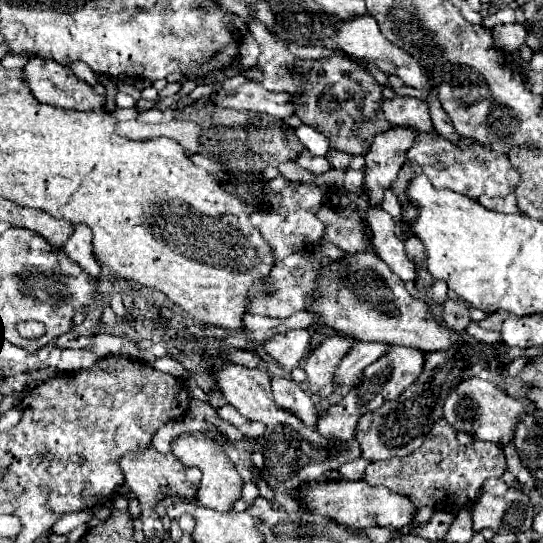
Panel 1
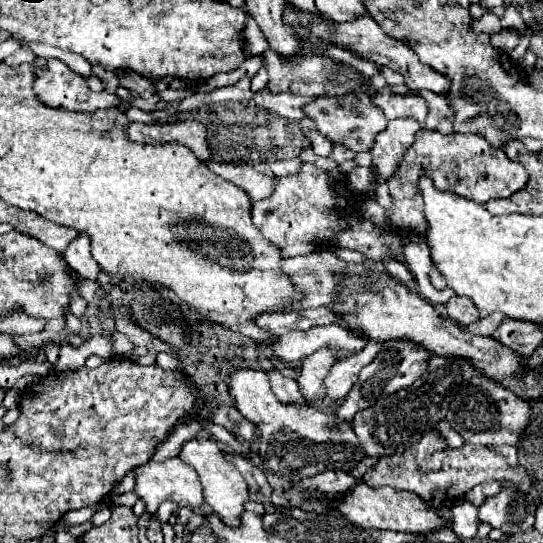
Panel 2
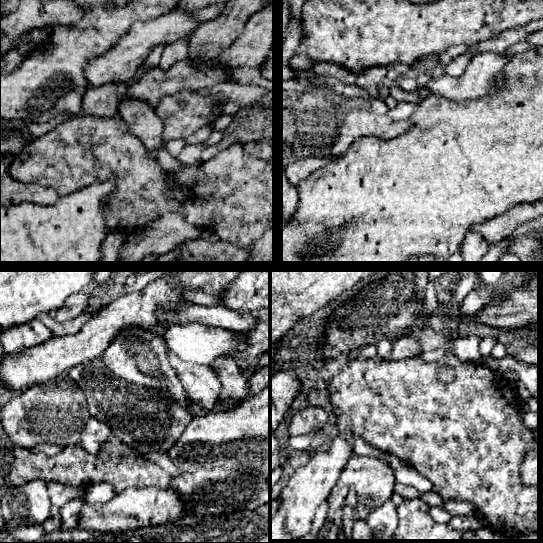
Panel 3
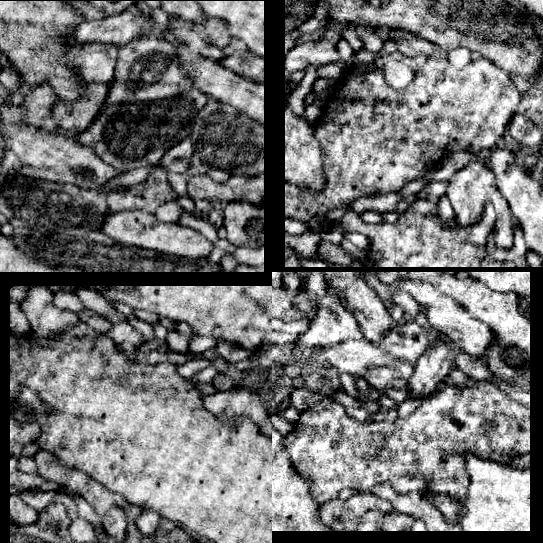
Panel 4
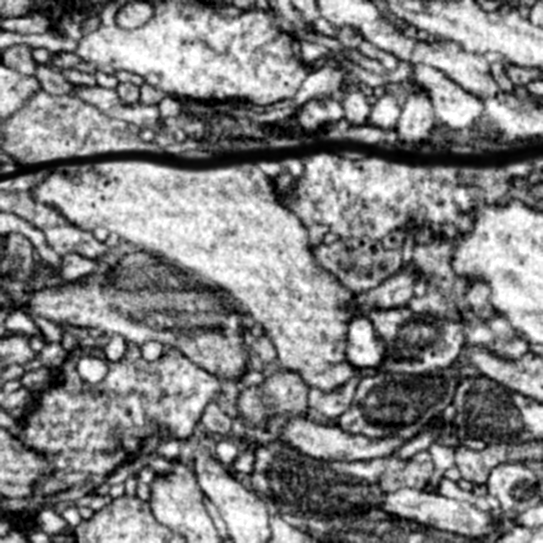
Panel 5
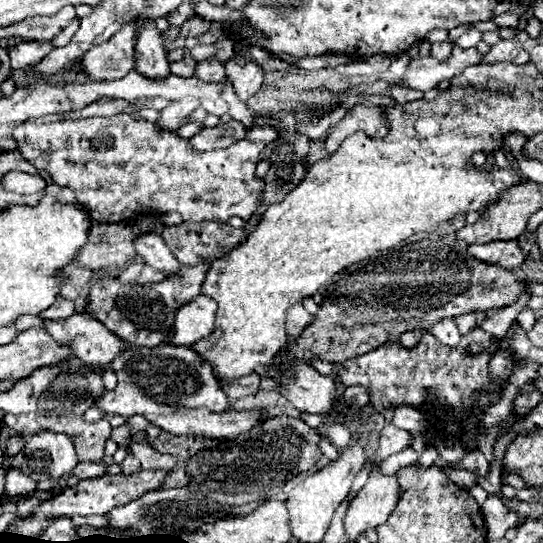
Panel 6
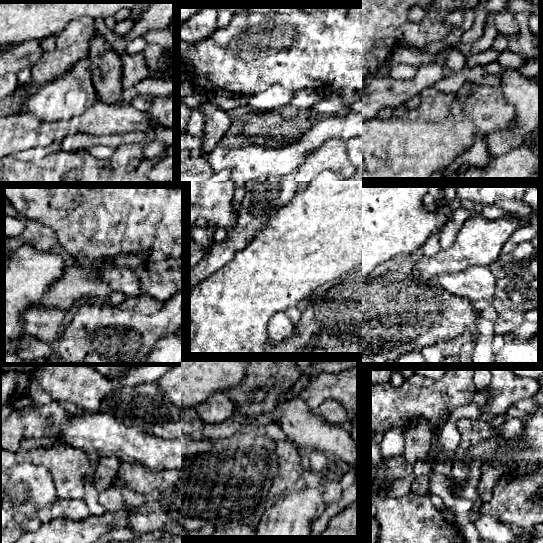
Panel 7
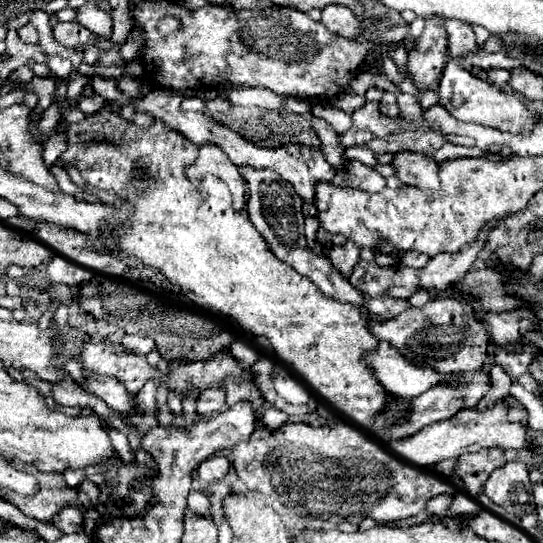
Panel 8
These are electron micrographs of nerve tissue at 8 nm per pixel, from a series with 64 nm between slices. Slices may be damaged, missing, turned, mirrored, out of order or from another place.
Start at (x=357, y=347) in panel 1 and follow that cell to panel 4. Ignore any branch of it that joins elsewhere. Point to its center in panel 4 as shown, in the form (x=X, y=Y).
(x=74, y=117)

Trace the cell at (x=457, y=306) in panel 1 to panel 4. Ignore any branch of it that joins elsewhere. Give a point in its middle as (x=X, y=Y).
(x=215, y=32)

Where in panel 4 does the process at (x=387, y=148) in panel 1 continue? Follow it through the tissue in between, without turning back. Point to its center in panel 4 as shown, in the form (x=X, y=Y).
(x=431, y=370)

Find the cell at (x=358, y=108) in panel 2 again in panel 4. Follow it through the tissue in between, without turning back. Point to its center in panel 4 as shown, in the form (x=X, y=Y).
(x=393, y=380)

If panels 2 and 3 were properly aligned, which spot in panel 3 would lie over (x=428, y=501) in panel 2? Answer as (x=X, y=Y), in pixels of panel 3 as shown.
(x=110, y=500)

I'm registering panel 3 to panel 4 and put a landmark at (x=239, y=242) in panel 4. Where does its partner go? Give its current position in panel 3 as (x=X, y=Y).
(x=32, y=515)

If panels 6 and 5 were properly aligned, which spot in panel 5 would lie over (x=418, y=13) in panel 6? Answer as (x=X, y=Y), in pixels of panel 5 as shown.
(x=153, y=53)

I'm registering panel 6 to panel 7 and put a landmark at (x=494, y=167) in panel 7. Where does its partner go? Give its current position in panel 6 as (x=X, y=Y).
(x=526, y=148)

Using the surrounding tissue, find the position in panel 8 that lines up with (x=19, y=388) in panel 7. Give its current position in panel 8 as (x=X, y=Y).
(x=519, y=392)

